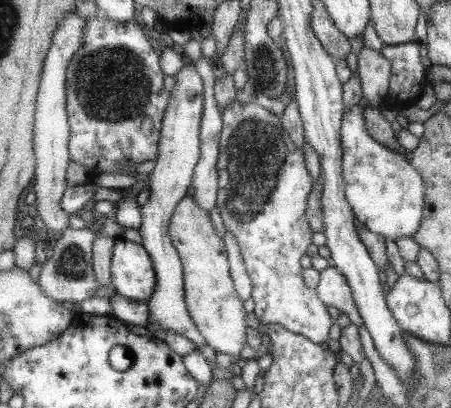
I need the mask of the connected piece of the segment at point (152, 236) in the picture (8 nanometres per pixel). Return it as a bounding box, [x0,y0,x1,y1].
[139,59,206,348]

